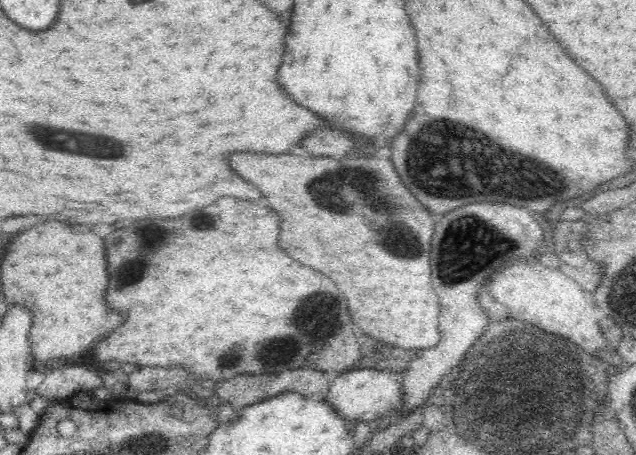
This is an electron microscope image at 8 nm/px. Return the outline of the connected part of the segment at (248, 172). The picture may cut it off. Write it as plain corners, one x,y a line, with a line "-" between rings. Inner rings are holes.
233,154
231,156
231,166
233,170
245,178
247,182
255,184
265,198
269,200
269,206
273,210
279,210
279,216
283,218
281,224
281,248
295,260
299,260
301,264
319,270
323,274
327,274
329,278
333,278
333,282
339,286
339,290
345,294
345,298
349,298
349,310
353,316
353,322
359,324
361,330
365,330
364,334
368,335
375,343
376,341
389,342
397,348
397,350
421,350
429,347
437,346
437,342
441,340
441,331
439,331
439,298
437,294
433,294
433,286
431,286
431,238
435,234
435,224
437,224
437,216
429,213
429,209
421,206
421,202
411,194
411,190
405,188
403,180
399,178
393,162
389,158
299,158
293,154
281,154
281,156
273,156
273,154
-
405,244
419,244
421,246
421,256
415,256
415,250
405,248

